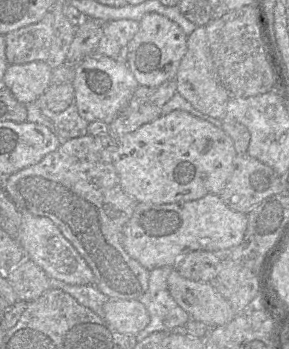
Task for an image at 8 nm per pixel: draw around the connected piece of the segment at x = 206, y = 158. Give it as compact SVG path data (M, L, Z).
M175 110L118 140L114 167L123 191L137 203L162 205L219 194L233 172L236 155L232 138L221 128Z

